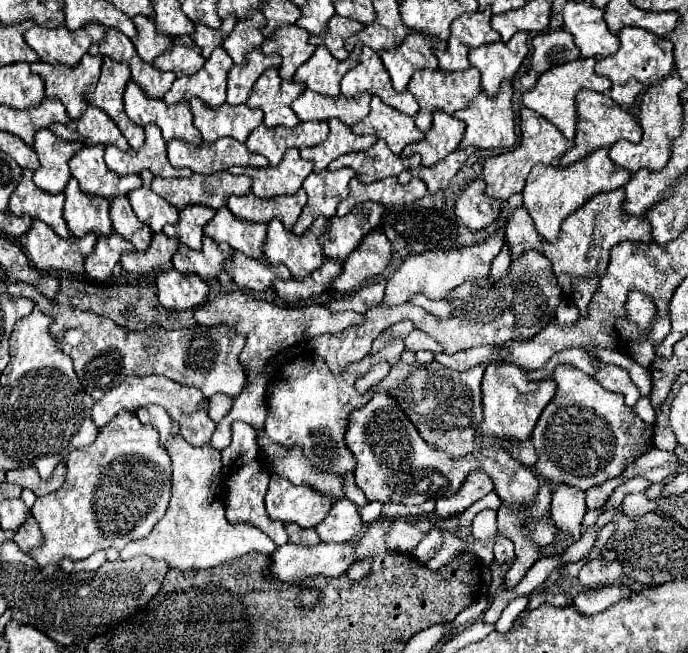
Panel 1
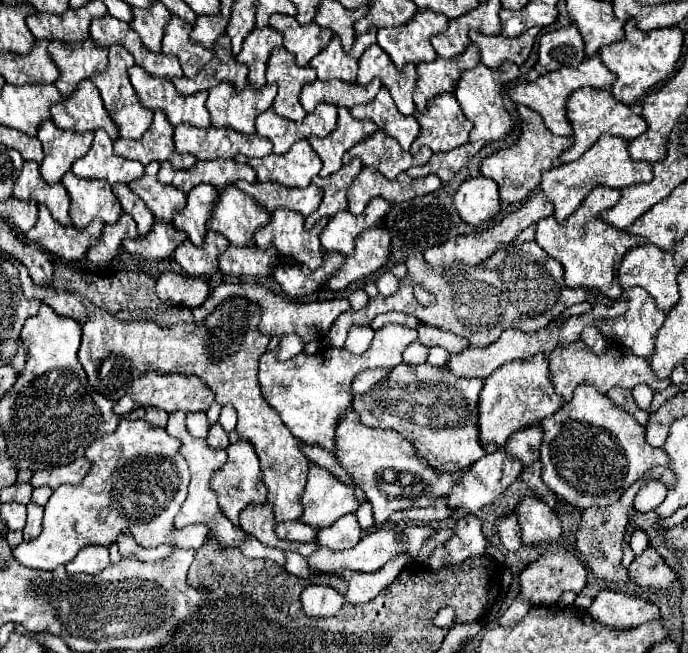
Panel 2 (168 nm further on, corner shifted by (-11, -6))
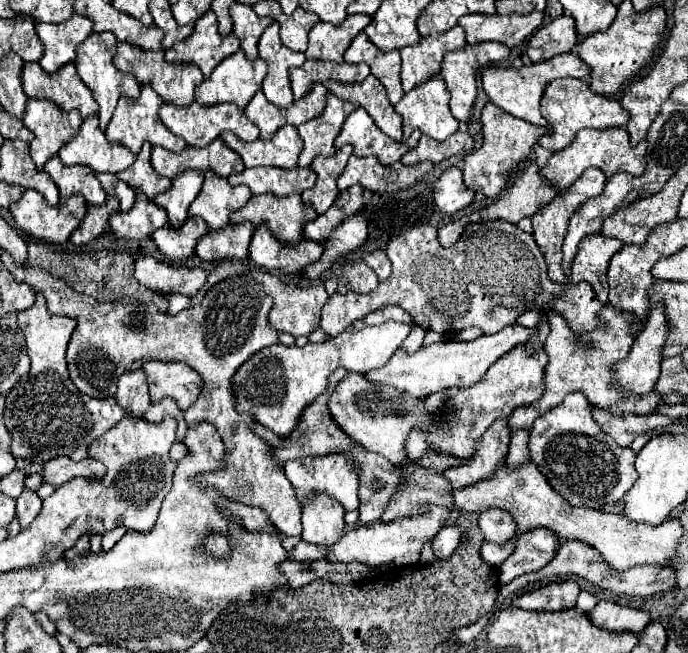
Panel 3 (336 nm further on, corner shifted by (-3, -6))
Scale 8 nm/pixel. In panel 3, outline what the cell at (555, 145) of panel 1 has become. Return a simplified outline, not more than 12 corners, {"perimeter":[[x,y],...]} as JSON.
{"perimeter":[[487,103],[463,183],[499,197],[545,127]]}

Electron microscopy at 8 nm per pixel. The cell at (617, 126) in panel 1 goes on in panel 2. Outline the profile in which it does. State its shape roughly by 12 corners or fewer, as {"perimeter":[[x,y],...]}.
{"perimeter":[[593,87],[567,101],[575,145],[559,157],[577,161],[599,135],[633,141],[643,117]]}

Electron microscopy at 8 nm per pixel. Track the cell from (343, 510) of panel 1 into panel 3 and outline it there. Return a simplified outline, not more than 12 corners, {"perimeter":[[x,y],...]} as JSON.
{"perimeter":[[325,493],[301,503],[303,541],[335,545],[345,509]]}

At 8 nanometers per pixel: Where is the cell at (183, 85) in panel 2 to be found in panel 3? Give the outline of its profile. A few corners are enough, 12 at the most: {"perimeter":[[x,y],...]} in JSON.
{"perimeter":[[215,13],[195,21],[191,37],[165,51],[173,63],[199,65],[203,75],[237,49],[221,37]]}

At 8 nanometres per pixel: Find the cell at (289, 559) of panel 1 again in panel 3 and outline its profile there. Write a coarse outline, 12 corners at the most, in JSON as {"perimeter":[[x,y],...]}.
{"perimeter":[[449,509],[347,531],[327,561],[413,565]]}

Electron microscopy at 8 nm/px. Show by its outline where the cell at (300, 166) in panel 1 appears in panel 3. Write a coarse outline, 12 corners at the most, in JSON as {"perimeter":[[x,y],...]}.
{"perimeter":[[293,125],[271,141],[221,137],[245,167],[297,167],[303,141]]}

